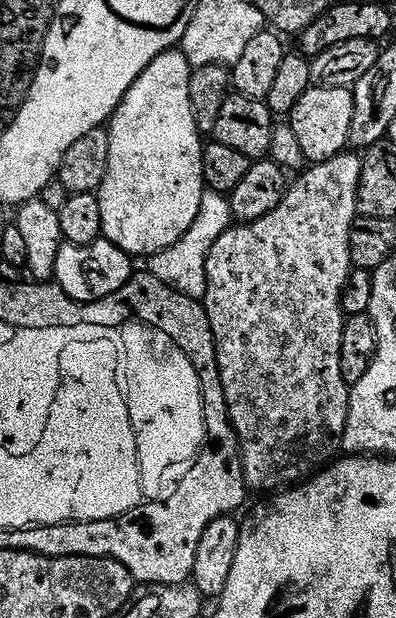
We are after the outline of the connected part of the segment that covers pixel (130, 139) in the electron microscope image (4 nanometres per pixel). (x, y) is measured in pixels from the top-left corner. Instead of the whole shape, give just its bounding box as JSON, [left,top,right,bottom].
[96,50,207,258]

